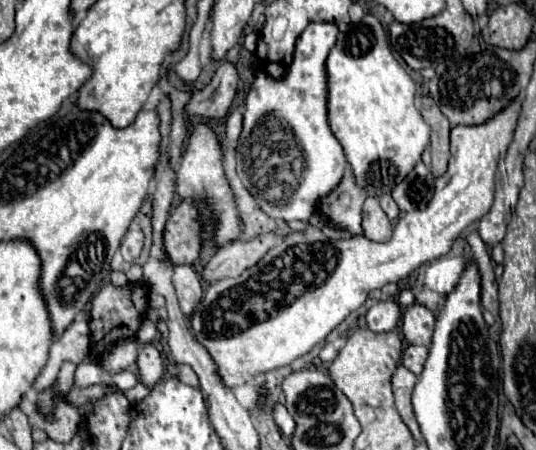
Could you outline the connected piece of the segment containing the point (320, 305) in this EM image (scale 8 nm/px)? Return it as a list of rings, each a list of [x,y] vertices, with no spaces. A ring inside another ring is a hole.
[[[513,101],[499,115],[489,119],[485,125],[465,127],[459,125],[451,129],[451,157],[449,169],[443,177],[435,181],[435,193],[431,205],[419,213],[399,215],[393,237],[387,243],[375,243],[367,237],[349,237],[349,239],[329,239],[319,227],[307,225],[301,231],[289,233],[277,247],[273,247],[255,267],[243,271],[235,279],[219,279],[207,287],[203,301],[191,317],[193,335],[199,343],[209,349],[211,357],[219,365],[219,375],[227,387],[243,385],[253,381],[259,373],[289,365],[297,357],[309,353],[317,343],[323,343],[325,337],[343,323],[353,311],[357,311],[367,295],[373,289],[381,289],[387,283],[397,283],[409,277],[423,263],[433,261],[441,255],[447,255],[453,247],[453,241],[473,223],[477,223],[493,205],[495,193],[495,171],[499,157],[505,155],[519,115],[519,101]]]

